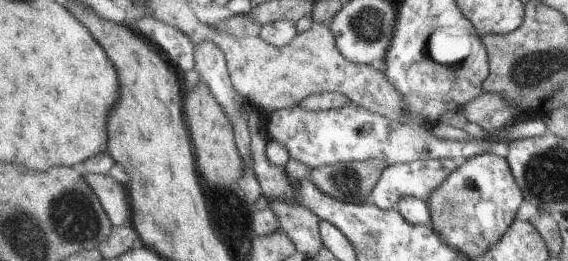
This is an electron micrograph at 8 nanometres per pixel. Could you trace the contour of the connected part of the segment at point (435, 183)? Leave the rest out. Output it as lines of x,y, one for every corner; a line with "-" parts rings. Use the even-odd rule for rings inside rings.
421,159
418,161
411,161
408,163
397,163
388,165
384,173
380,176
380,180
373,187
371,193
371,201
377,203
382,209
395,209
401,197
411,195
422,198
428,202
430,194
435,189
440,189
444,186
446,178
457,168
461,162
454,161
453,159

